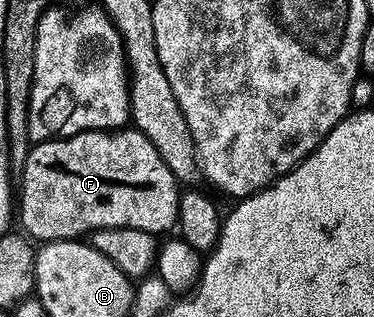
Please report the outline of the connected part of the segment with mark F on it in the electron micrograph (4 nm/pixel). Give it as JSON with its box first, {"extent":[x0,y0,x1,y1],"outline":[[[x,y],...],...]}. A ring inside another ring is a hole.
{"extent":[17,127,180,243],"outline":[[[134,127],[88,131],[32,144],[21,176],[23,190],[17,193],[17,221],[23,224],[22,232],[39,243],[79,239],[94,230],[109,227],[133,227],[162,235],[166,229],[174,230],[179,219],[180,182],[176,181],[161,155],[157,155],[157,147]]]}

